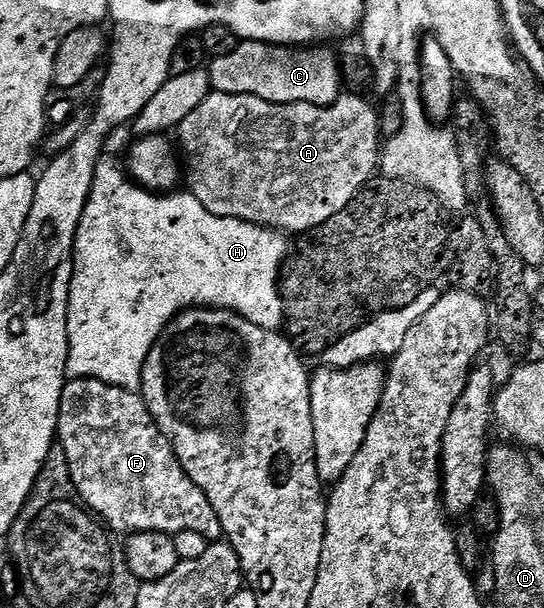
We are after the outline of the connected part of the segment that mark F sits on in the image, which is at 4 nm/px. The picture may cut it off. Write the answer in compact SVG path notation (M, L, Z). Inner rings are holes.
M70 378L63 389L63 397L59 405L59 421L57 422L57 439L59 446L67 453L67 465L69 466L69 478L72 479L75 489L81 495L81 501L88 507L92 514L100 517L114 532L136 533L138 531L162 531L164 535L180 536L180 531L194 531L202 535L205 541L217 541L222 538L221 523L217 520L215 509L211 501L203 493L203 489L197 484L196 478L188 475L186 464L178 457L170 436L153 419L153 413L146 405L144 398L137 391L129 391L126 387L116 387L110 383L104 383L98 379L74 379Z

